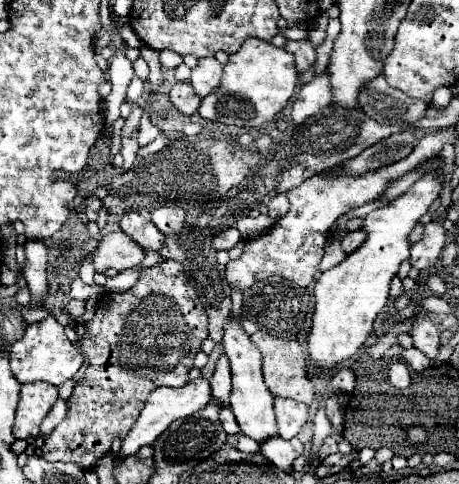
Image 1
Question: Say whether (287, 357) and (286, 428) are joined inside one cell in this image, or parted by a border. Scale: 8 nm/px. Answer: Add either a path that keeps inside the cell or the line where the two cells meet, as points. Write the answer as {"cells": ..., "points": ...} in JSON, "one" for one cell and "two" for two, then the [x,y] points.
{"cells":"two","points":[[275,397],[279,396],[287,399],[291,398],[292,400],[297,400],[298,402],[303,402],[304,404],[311,406]]}

